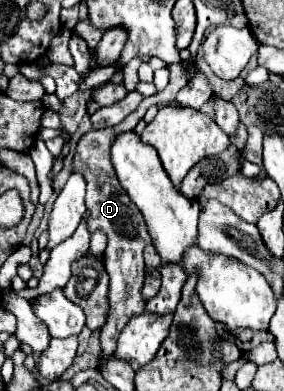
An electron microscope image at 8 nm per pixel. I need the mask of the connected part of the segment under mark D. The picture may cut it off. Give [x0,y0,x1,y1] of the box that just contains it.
[73,64,188,356]

